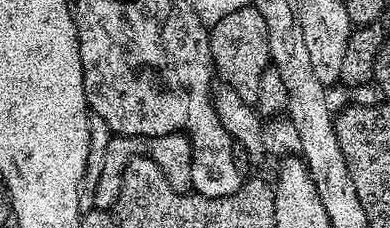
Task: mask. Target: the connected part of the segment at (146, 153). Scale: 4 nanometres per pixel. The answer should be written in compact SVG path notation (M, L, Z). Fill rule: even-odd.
M181 132L156 136L155 138L128 138L114 136L108 148L105 149L104 168L101 169L100 180L96 187L95 210L107 210L116 204L120 196L120 184L124 180L124 168L134 158L147 158L156 164L160 172L168 180L168 184L181 194L191 193L192 190L192 160L194 159L194 147L190 144L187 135Z

